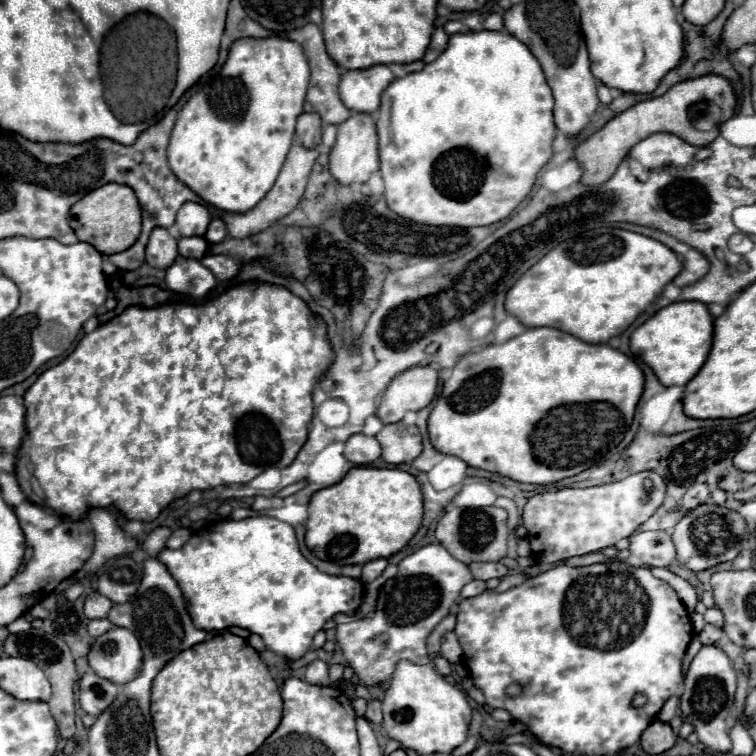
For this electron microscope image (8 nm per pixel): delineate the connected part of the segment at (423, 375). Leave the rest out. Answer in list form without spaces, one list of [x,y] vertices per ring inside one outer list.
[[[414,366],[398,374],[384,390],[376,416],[382,424],[400,422],[406,412],[422,410],[436,396],[438,372],[430,366]]]

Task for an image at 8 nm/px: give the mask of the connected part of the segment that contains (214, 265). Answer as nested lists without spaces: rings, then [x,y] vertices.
[[[210,254],[210,256],[204,256],[200,262],[214,274],[218,282],[228,282],[238,274],[238,262],[234,262],[230,256]]]

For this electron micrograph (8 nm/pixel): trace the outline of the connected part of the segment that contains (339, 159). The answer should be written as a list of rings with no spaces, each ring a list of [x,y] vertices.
[[[358,112],[338,126],[336,144],[330,154],[330,172],[340,184],[352,184],[352,182],[366,182],[370,178],[370,174],[376,170],[378,170],[376,122],[370,114]]]

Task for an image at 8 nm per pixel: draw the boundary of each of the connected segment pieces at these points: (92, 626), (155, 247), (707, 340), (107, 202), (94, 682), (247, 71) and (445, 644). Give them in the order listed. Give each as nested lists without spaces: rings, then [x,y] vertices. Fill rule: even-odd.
[[[104,618],[104,620],[90,620],[90,624],[88,624],[88,634],[96,638],[96,636],[102,636],[104,632],[108,632],[112,626],[114,626],[114,624],[112,624],[108,618]]]
[[[154,228],[146,246],[146,262],[154,268],[168,268],[178,256],[176,240],[170,238],[166,228]]]
[[[672,302],[638,326],[630,336],[630,350],[648,364],[662,386],[688,384],[708,358],[712,346],[712,314],[702,302]]]
[[[104,184],[88,192],[70,208],[70,228],[76,232],[78,240],[92,244],[102,254],[118,254],[128,250],[140,236],[142,210],[132,188],[126,184]]]
[[[88,670],[80,678],[78,702],[80,702],[80,708],[90,716],[100,716],[112,704],[116,694],[118,694],[118,686],[112,684],[110,680],[96,676],[96,672],[92,670]]]
[[[280,36],[240,38],[232,42],[220,72],[206,80],[178,112],[168,144],[168,162],[172,172],[200,198],[220,210],[246,212],[254,208],[276,182],[284,158],[294,142],[296,118],[302,114],[308,80],[308,60],[298,42]]]
[[[454,632],[444,634],[440,654],[442,654],[448,662],[458,662],[458,660],[462,658],[462,648],[460,648],[460,642],[458,642],[458,638],[456,638]]]

